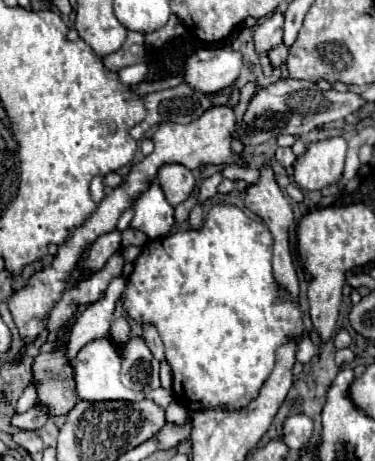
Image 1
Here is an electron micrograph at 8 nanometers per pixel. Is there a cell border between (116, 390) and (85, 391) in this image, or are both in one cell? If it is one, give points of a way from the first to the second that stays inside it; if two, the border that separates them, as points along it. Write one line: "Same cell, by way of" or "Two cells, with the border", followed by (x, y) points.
Same cell, by way of (101, 391)

